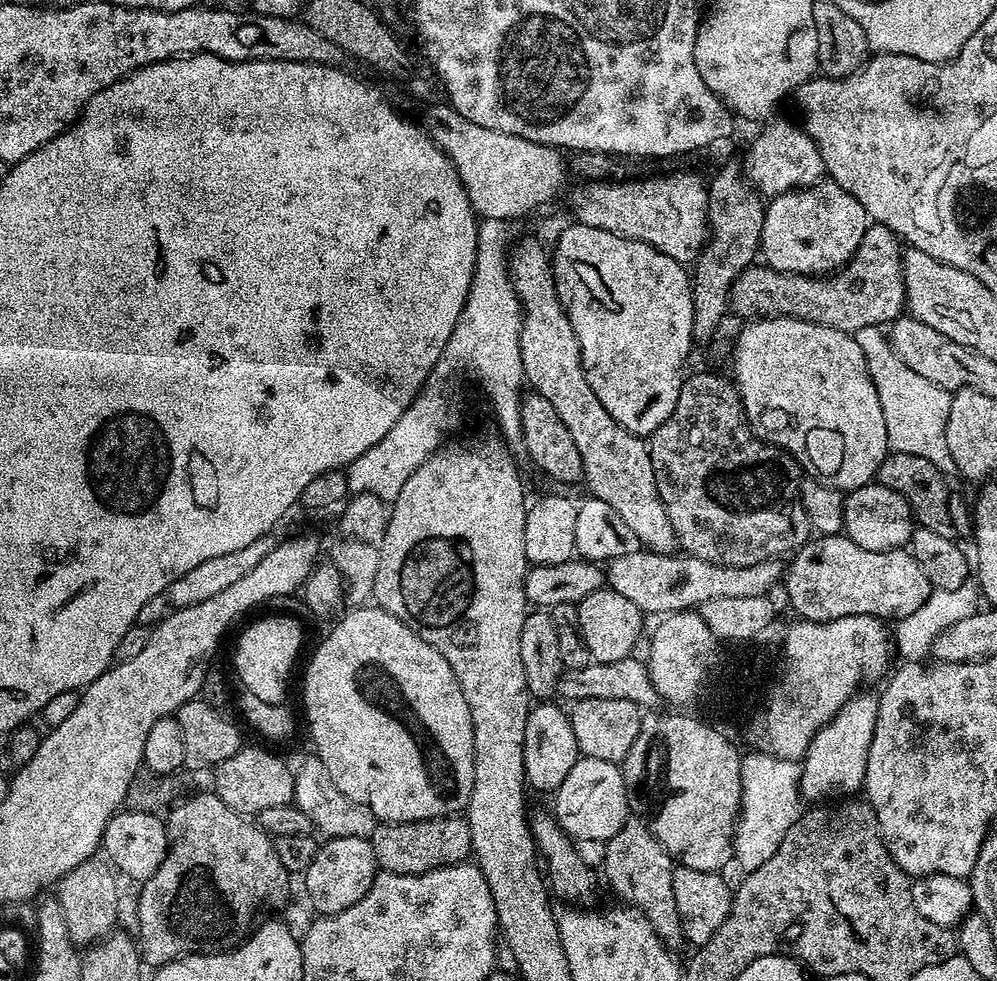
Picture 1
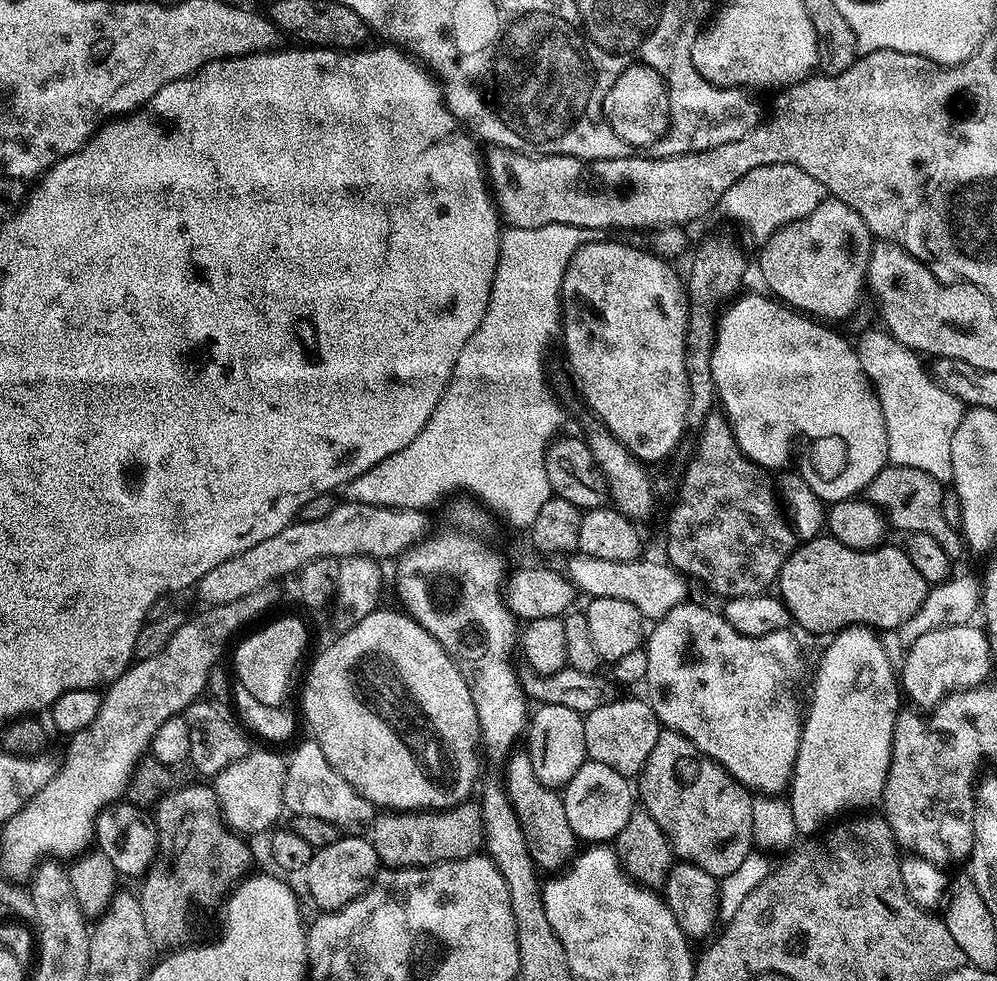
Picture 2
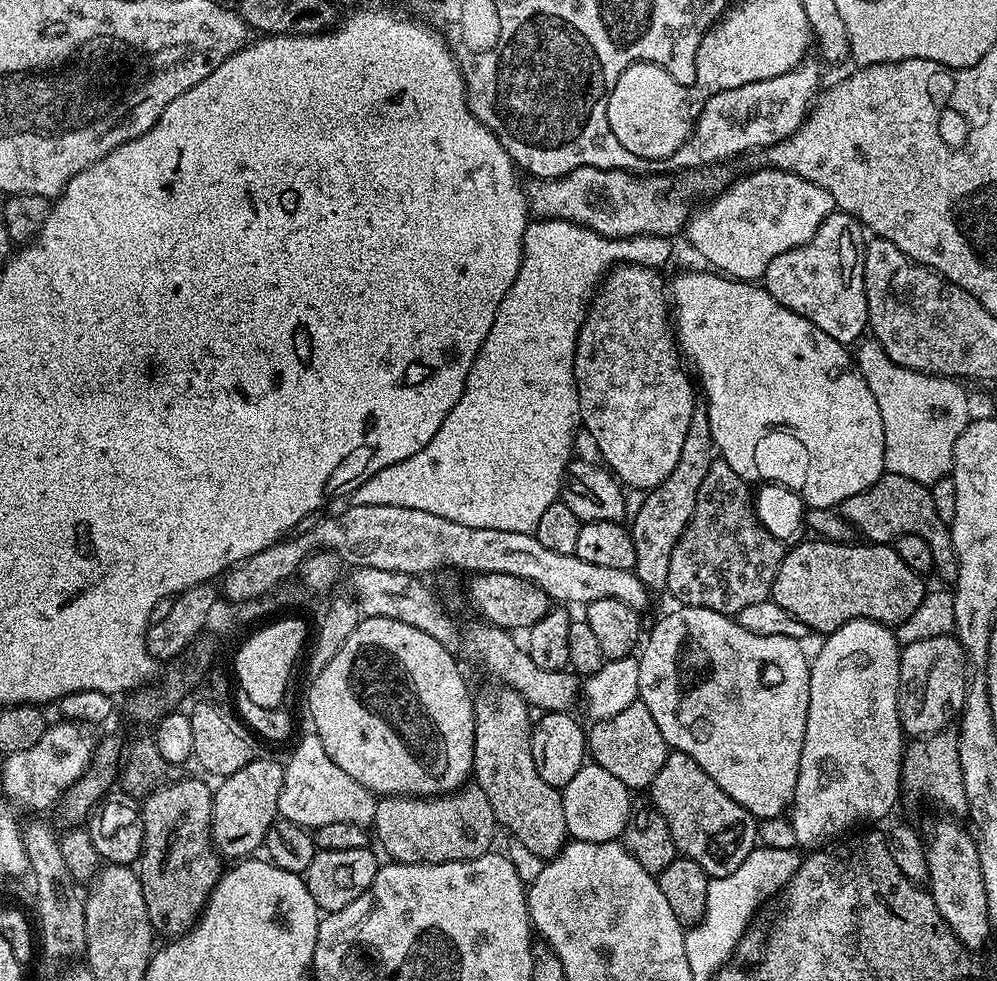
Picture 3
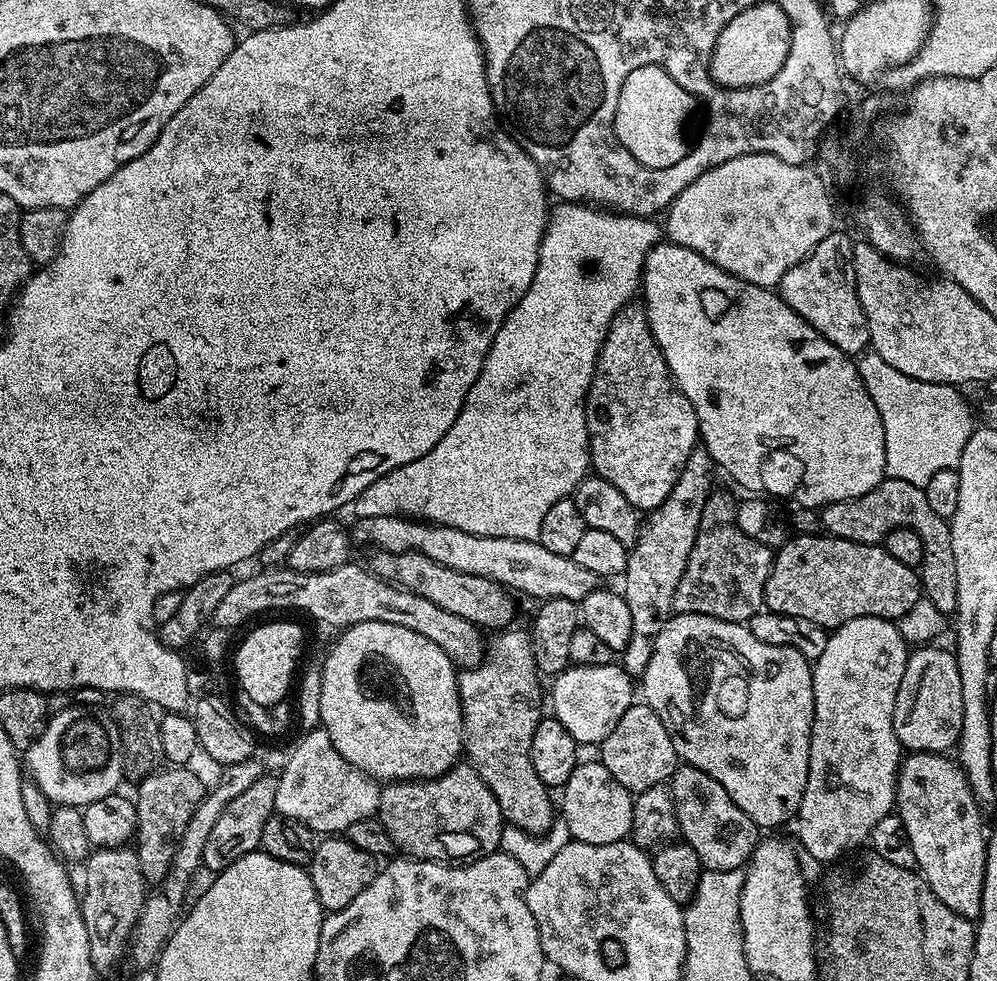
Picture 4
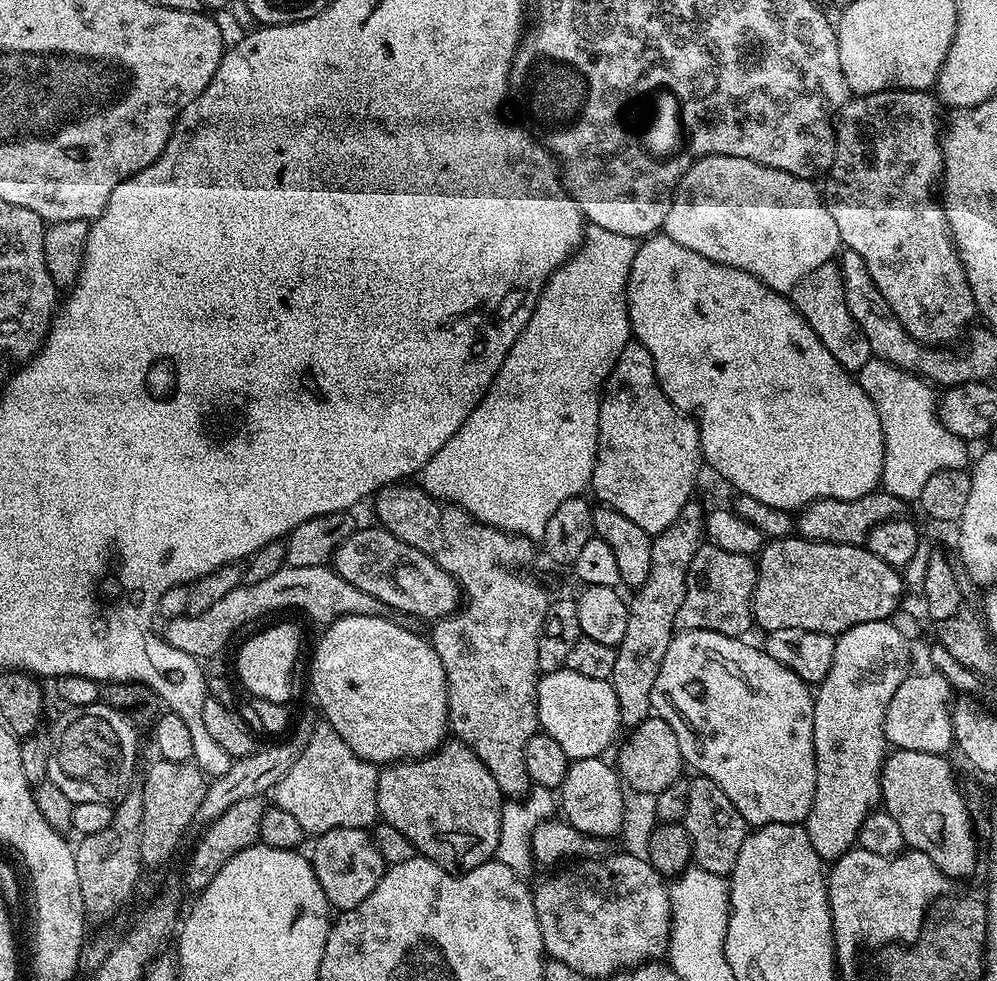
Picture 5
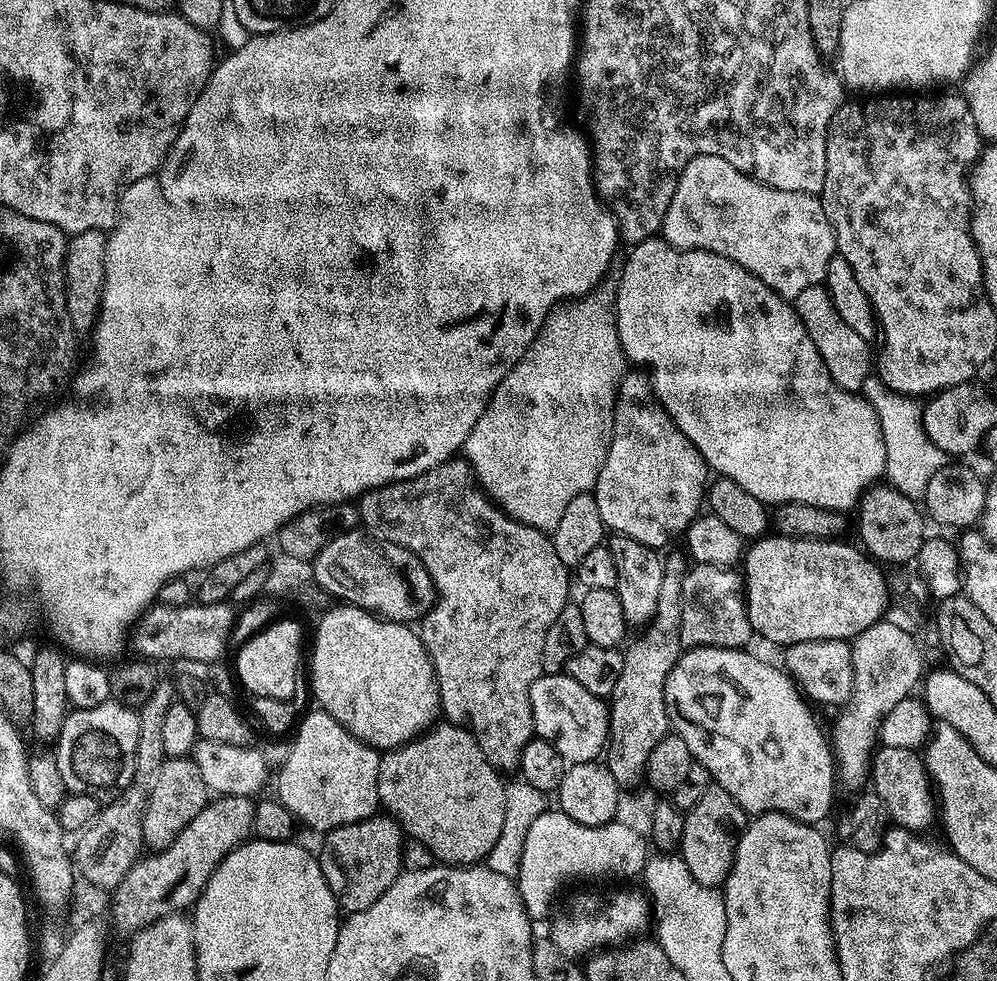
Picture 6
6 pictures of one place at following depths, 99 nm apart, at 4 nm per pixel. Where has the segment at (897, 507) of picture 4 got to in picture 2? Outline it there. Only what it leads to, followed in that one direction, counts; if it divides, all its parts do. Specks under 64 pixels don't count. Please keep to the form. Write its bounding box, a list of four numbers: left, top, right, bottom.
[866,463,966,554]

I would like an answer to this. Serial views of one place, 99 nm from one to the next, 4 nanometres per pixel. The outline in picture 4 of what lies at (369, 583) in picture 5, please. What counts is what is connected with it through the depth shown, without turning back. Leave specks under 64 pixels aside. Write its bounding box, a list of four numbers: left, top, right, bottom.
[371,550,516,630]

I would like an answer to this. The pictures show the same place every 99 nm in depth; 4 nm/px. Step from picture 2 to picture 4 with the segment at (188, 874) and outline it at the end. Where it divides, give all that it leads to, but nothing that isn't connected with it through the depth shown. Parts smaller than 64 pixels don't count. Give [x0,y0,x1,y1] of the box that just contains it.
[134,766,206,882]

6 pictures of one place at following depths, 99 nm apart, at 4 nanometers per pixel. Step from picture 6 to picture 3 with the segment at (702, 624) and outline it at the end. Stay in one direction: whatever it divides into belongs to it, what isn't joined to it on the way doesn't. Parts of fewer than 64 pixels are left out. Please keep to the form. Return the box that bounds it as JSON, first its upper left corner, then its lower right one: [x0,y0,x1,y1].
[667,462,785,617]

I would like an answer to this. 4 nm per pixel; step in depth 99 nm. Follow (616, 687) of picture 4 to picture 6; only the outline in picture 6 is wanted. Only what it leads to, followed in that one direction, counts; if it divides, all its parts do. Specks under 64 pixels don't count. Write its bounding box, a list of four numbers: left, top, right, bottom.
[530,672,607,765]

